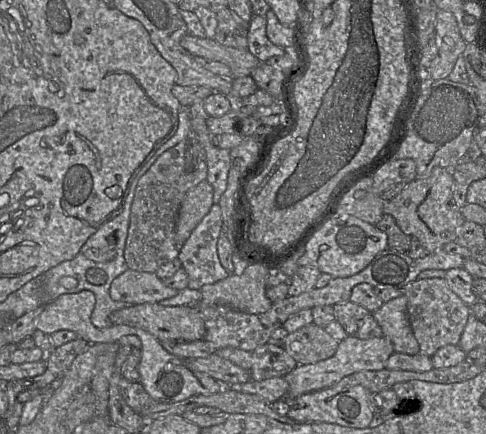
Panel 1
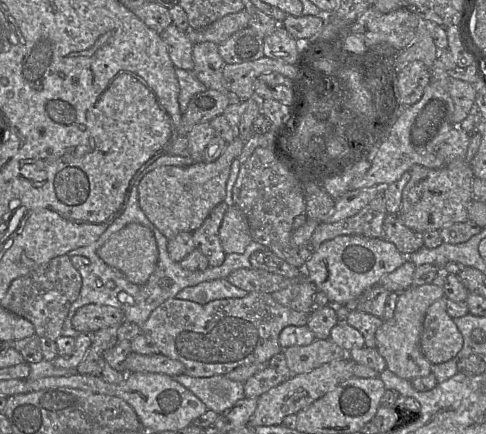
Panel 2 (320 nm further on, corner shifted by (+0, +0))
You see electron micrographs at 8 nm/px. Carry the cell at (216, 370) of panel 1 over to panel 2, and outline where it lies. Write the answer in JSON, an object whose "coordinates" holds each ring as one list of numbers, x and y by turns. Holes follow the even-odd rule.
{"coordinates":[[132,352,125,360,125,373,134,372,162,373,173,377,185,374,185,366,161,353,141,355]]}

